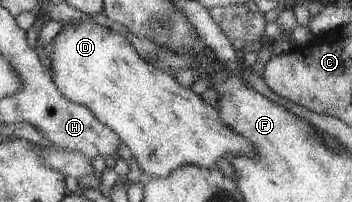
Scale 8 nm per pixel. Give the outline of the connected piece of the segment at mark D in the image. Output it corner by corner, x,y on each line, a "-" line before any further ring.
92,20
71,22
61,29
50,45
50,68
54,71
52,77
55,85
68,100
88,107
103,125
113,130
120,141
129,146
144,178
167,177
170,171
185,164
213,169
217,168
217,159
222,157
255,155
254,145
245,136
223,124
216,107
195,95
190,86
185,88
179,85
172,72
156,68
155,64
141,58
127,37
110,26
102,26

